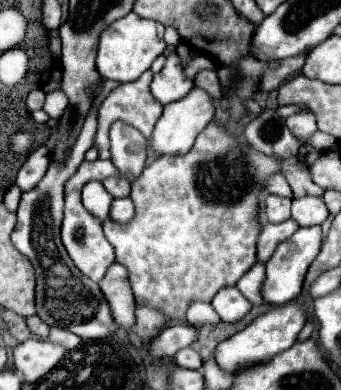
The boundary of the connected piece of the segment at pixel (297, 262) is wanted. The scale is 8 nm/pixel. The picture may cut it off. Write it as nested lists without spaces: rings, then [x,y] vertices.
[[[309,226],[309,228],[299,228],[289,240],[281,242],[275,250],[275,254],[265,262],[267,268],[267,280],[263,284],[263,298],[269,304],[287,304],[291,300],[295,300],[301,294],[301,286],[303,286],[303,278],[307,274],[307,268],[311,266],[311,262],[315,260],[315,256],[321,250],[321,242],[323,242],[323,234],[321,234],[321,226]]]

